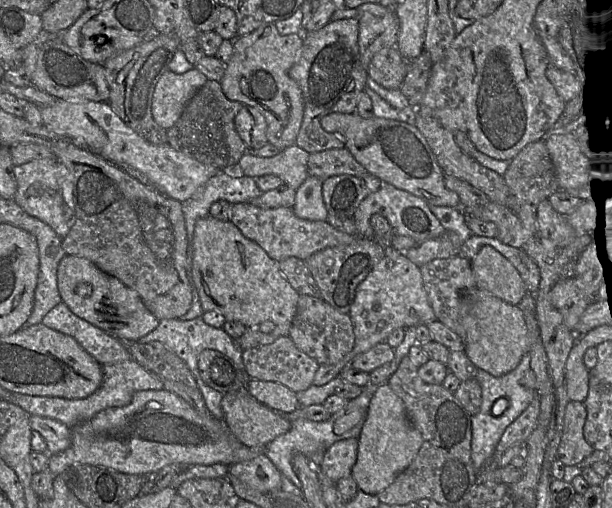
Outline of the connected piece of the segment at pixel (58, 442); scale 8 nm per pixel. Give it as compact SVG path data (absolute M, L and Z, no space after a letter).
M29 415L32 430L37 431L45 439L47 452L57 454L67 449L71 444L71 428L58 420L37 415Z

